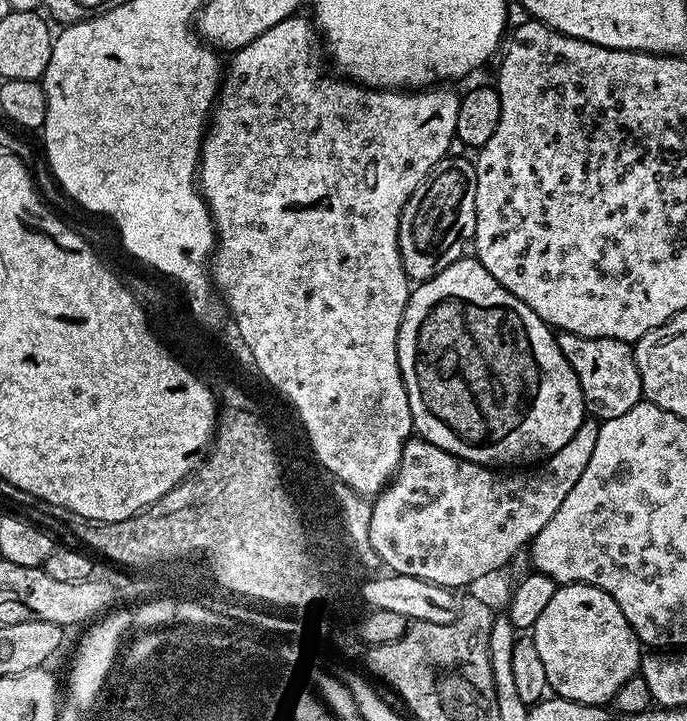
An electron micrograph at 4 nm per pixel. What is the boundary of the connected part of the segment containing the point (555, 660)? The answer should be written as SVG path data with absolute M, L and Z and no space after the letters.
M589 584L557 587L554 598L530 629L534 646L542 657L548 687L563 700L579 704L607 705L630 678L640 672L642 645L618 602L601 588Z

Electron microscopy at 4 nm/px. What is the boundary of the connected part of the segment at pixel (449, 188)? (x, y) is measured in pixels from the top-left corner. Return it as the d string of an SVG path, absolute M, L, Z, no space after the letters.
M449 154L439 160L427 178L418 185L400 215L398 246L402 266L409 281L434 278L446 266L461 259L462 249L476 234L476 165L464 156Z

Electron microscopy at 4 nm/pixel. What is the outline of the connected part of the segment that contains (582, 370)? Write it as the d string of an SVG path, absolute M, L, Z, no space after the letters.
M560 332L556 336L556 345L562 350L566 362L582 386L584 407L589 417L603 422L610 418L619 418L630 410L643 397L642 378L638 374L636 354L633 345L627 340L614 338L586 338L578 334Z

